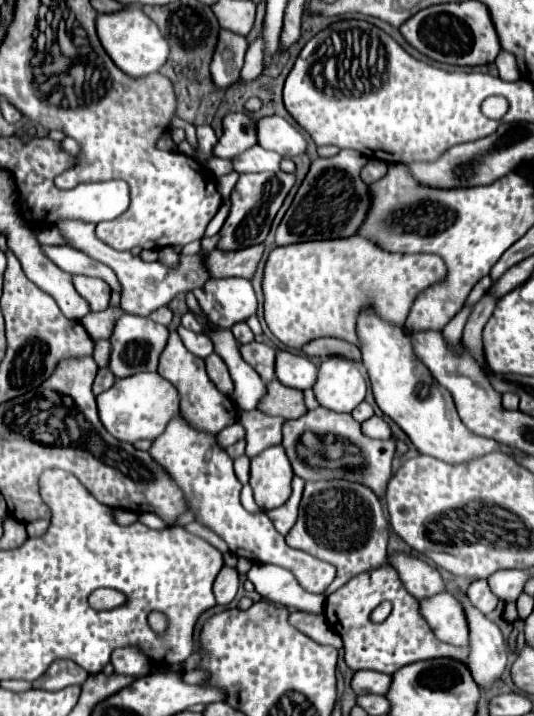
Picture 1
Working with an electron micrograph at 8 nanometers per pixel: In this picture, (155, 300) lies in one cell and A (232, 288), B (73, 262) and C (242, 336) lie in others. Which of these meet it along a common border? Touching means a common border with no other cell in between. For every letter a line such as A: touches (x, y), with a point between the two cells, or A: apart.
A: touches (202, 286)
B: touches (100, 262)
C: apart

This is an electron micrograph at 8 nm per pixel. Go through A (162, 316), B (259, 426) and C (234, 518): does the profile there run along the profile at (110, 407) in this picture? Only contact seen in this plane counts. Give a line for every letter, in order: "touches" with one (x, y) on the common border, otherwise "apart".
A: apart
B: apart
C: touches (165, 426)

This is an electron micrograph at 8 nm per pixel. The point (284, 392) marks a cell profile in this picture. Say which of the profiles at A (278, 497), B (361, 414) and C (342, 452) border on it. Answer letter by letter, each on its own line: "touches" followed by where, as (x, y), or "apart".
A: apart
B: apart
C: touches (297, 418)

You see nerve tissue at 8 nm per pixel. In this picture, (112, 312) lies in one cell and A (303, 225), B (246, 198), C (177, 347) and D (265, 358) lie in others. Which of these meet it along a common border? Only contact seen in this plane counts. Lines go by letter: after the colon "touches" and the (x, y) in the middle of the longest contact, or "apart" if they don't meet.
A: apart
B: apart
C: apart
D: apart

